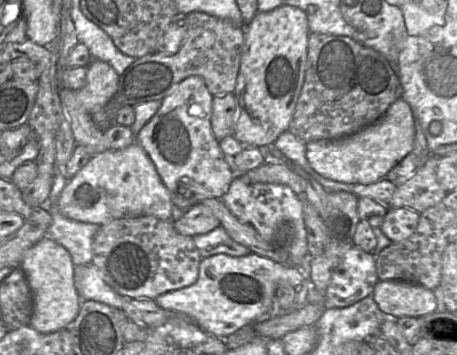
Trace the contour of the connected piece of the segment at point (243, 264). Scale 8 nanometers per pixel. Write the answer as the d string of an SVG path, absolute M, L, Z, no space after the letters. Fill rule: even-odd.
M249 253L241 257L217 254L202 258L196 282L188 287L166 292L154 301L161 308L188 316L198 327L225 338L240 329L268 320L276 290L281 285L297 288L304 281L302 272L274 260Z

